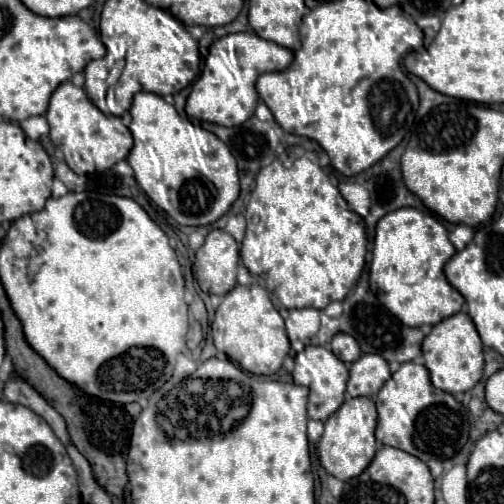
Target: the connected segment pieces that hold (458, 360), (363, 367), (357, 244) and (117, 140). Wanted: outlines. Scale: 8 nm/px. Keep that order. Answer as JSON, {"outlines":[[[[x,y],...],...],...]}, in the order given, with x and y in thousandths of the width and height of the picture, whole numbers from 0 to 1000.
{"outlines":[[[[923,617],[903,621],[859,649],[859,657],[839,677],[839,708],[843,728],[855,740],[855,760],[887,780],[931,776],[958,748],[958,685],[942,645],[935,641],[935,629]]],[[[740,700],[716,704],[696,724],[688,780],[696,788],[740,788],[772,748],[776,748],[772,720],[756,704],[740,704]]],[[[601,292],[569,298],[558,313],[548,312],[514,339],[510,367],[486,419],[490,466],[478,482],[482,526],[498,538],[498,546],[526,558],[550,597],[556,625],[565,615],[601,613],[597,609],[645,613],[653,597],[677,597],[708,562],[726,524],[730,478],[724,438],[688,411],[669,367],[641,337],[621,300],[605,300]]],[[[141,161],[121,165],[101,188],[93,216],[93,240],[101,248],[101,280],[129,308],[129,323],[153,347],[181,347],[220,335],[232,319],[248,315],[264,292],[264,268],[244,248],[240,232],[200,224],[173,192],[165,173],[149,173]]]]}

